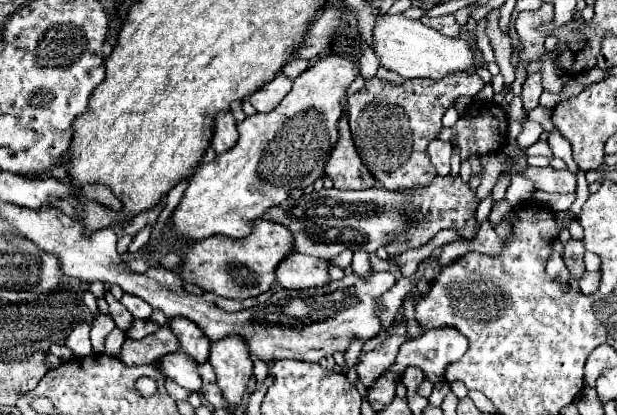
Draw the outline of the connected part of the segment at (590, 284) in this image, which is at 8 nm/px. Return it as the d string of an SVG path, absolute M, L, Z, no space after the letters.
M586 272L586 274L582 276L582 280L580 280L580 290L582 290L586 296L594 294L594 292L598 290L598 286L600 286L600 272Z

